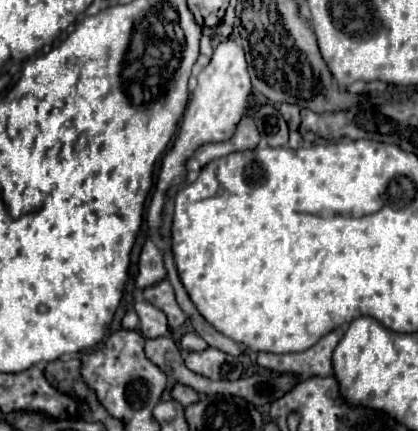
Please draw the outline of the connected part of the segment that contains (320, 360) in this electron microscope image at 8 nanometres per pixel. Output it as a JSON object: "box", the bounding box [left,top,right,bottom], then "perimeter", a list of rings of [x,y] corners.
{"box":[258,328,344,376],"perimeter":[[[336,328],[322,336],[312,348],[298,354],[258,354],[258,364],[274,372],[292,372],[300,376],[332,376],[332,352],[344,330]]]}

